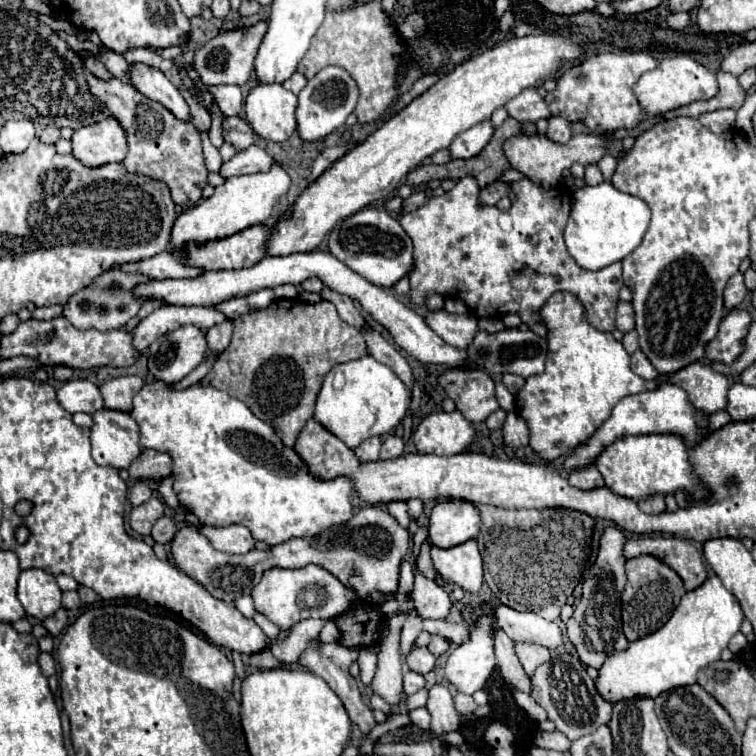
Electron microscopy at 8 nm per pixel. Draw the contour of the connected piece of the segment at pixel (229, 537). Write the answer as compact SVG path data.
M229 525L229 527L201 527L201 533L213 543L215 549L225 553L247 553L255 549L255 537L245 525Z

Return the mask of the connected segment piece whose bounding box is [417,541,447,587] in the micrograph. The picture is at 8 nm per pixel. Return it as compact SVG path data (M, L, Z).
M427 541L421 545L421 555L419 555L419 561L417 561L417 571L419 571L421 575L429 577L431 581L435 581L437 585L447 587L445 579L435 571L435 567L433 567L433 563L431 563L431 557L429 557L429 543L427 543Z

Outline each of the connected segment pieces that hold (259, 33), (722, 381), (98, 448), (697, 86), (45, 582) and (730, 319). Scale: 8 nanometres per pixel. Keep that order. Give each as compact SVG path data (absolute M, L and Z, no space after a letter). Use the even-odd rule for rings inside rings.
M261 19L253 25L237 27L231 31L221 31L211 41L207 41L193 59L193 65L201 73L203 83L207 83L207 85L243 85L243 83L247 83L247 79L251 77L253 61L255 61L255 55L257 55L257 49L261 45L265 31L267 31L267 21Z
M691 363L665 377L665 381L685 389L689 403L697 409L715 413L727 407L727 389L731 383L705 363Z
M101 409L93 415L93 421L95 421L95 425L91 427L93 459L99 465L115 465L115 469L129 469L131 461L137 459L143 451L143 447L139 445L139 425L131 417L131 413Z
M675 55L661 59L655 69L643 73L633 87L633 93L647 115L659 115L677 109L679 105L689 105L691 101L713 97L717 93L717 79L709 69L705 69L689 55Z
M43 569L21 571L17 597L25 613L35 619L51 617L61 607L61 589L55 577Z
M731 309L719 323L717 335L705 347L705 359L709 363L721 361L731 365L745 351L745 335L753 323L747 309Z

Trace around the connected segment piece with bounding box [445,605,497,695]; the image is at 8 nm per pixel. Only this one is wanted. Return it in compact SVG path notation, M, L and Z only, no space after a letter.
M491 605L489 613L483 613L481 609L477 609L477 625L475 629L471 629L471 635L469 639L463 643L463 645L457 645L451 653L449 653L449 659L445 663L445 675L449 679L449 683L457 689L457 691L463 691L463 693L475 693L477 689L483 689L491 671L495 669L497 665L497 659L495 659L495 625L497 625L497 617L495 617L495 607Z

